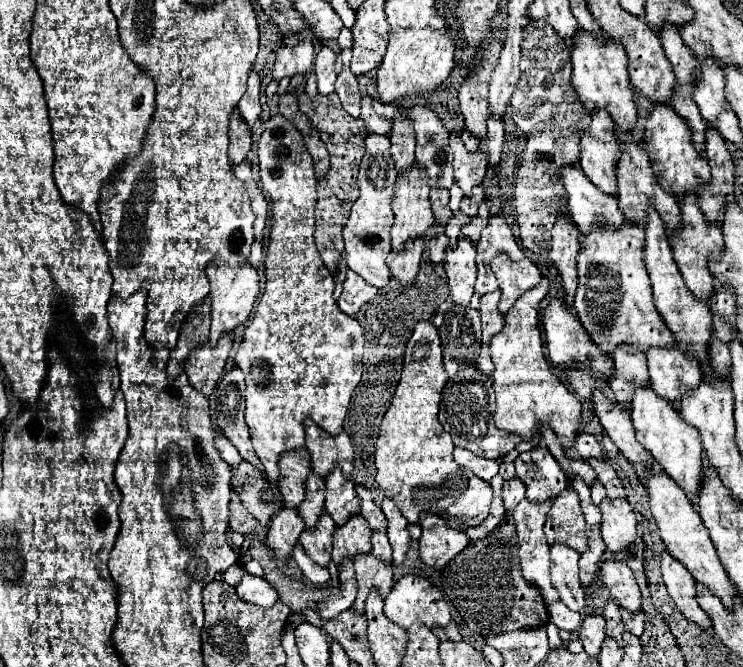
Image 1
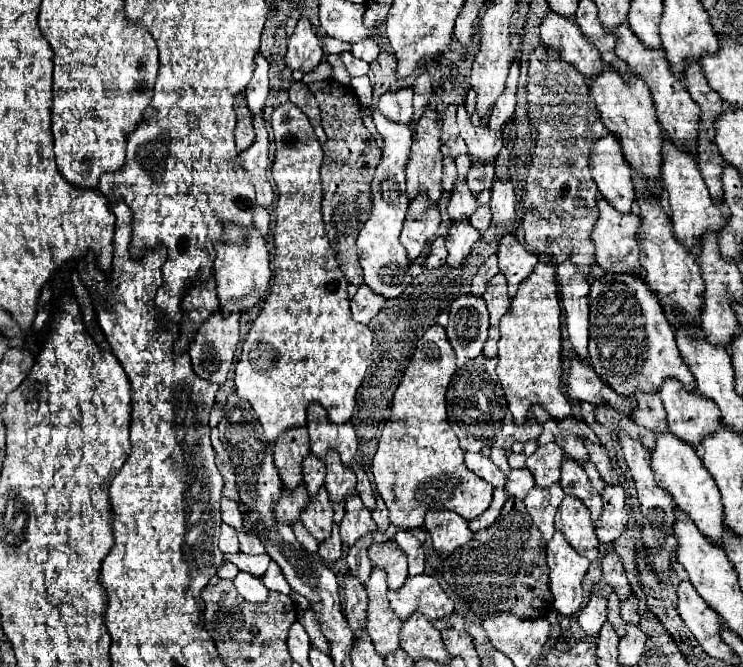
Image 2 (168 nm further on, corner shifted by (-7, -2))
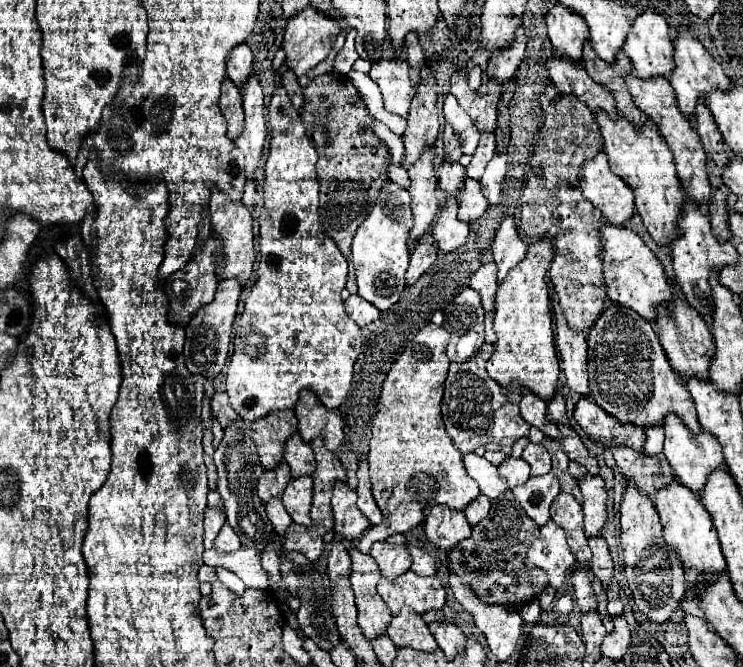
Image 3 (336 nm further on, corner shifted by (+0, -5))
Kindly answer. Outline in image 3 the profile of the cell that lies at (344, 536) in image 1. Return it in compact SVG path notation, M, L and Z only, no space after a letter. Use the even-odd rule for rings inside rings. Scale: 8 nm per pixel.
M346 483L334 485L332 491L334 535L342 541L354 541L370 527L370 521L366 521L364 513L356 507L356 491Z

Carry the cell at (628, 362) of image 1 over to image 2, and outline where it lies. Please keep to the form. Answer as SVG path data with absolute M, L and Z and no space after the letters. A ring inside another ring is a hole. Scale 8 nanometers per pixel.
M639 394L637 396L637 414L633 414L633 420L651 430L651 432L667 432L667 414L663 408L663 402L657 394Z

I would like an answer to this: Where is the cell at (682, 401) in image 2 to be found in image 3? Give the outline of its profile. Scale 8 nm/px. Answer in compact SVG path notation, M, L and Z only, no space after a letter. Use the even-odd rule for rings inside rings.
M674 413L666 415L664 431L666 431L664 455L666 455L668 463L670 463L670 467L674 469L674 475L686 487L690 487L694 493L700 493L704 483L706 483L706 477L710 475L710 471L724 465L722 447L718 445L718 439L712 433L706 433L704 429L700 433L690 433L690 429L686 429L686 425L682 425L682 421L678 421L678 417Z

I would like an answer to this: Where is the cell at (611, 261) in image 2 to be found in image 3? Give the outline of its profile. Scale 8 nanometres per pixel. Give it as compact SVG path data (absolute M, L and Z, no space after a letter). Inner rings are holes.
M604 223L600 229L600 257L604 265L604 281L606 281L606 295L612 301L618 301L620 305L626 305L634 309L638 315L642 315L648 321L654 321L654 307L666 305L666 301L672 299L672 291L668 285L668 279L664 275L662 263L656 259L656 255L646 247L646 243L638 237L636 231L626 227L614 227L610 223Z

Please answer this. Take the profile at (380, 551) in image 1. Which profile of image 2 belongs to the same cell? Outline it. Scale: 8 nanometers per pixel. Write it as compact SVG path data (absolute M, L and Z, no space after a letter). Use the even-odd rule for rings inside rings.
M375 492L375 506L371 510L371 516L377 522L377 530L379 532L385 532L389 528L389 510L387 510L383 498L377 492Z

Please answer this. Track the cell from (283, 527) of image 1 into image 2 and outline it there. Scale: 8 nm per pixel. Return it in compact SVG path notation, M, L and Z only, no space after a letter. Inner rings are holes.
M301 482L297 488L289 490L289 488L283 488L281 492L283 496L277 498L277 504L275 504L275 516L277 520L281 522L287 522L287 524L293 524L295 520L299 520L299 514L301 510L307 506L309 502L309 494L305 490L305 484Z

